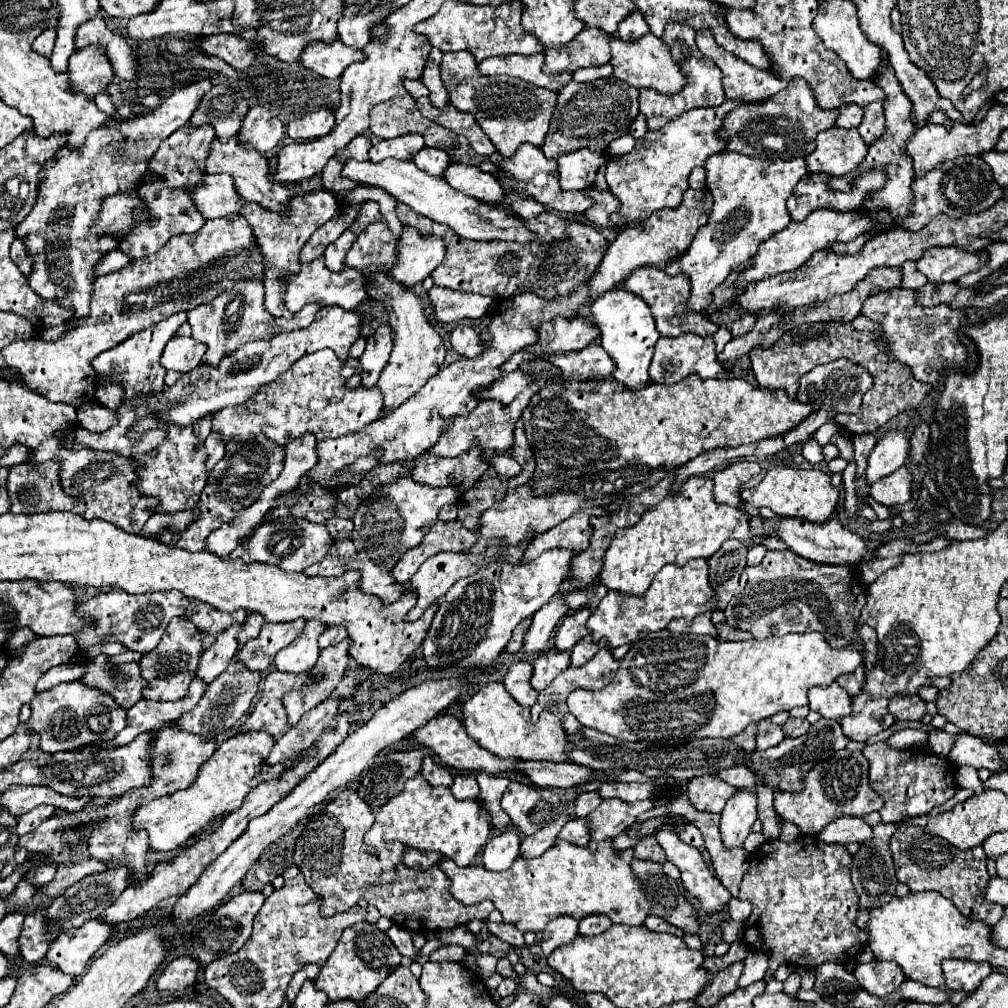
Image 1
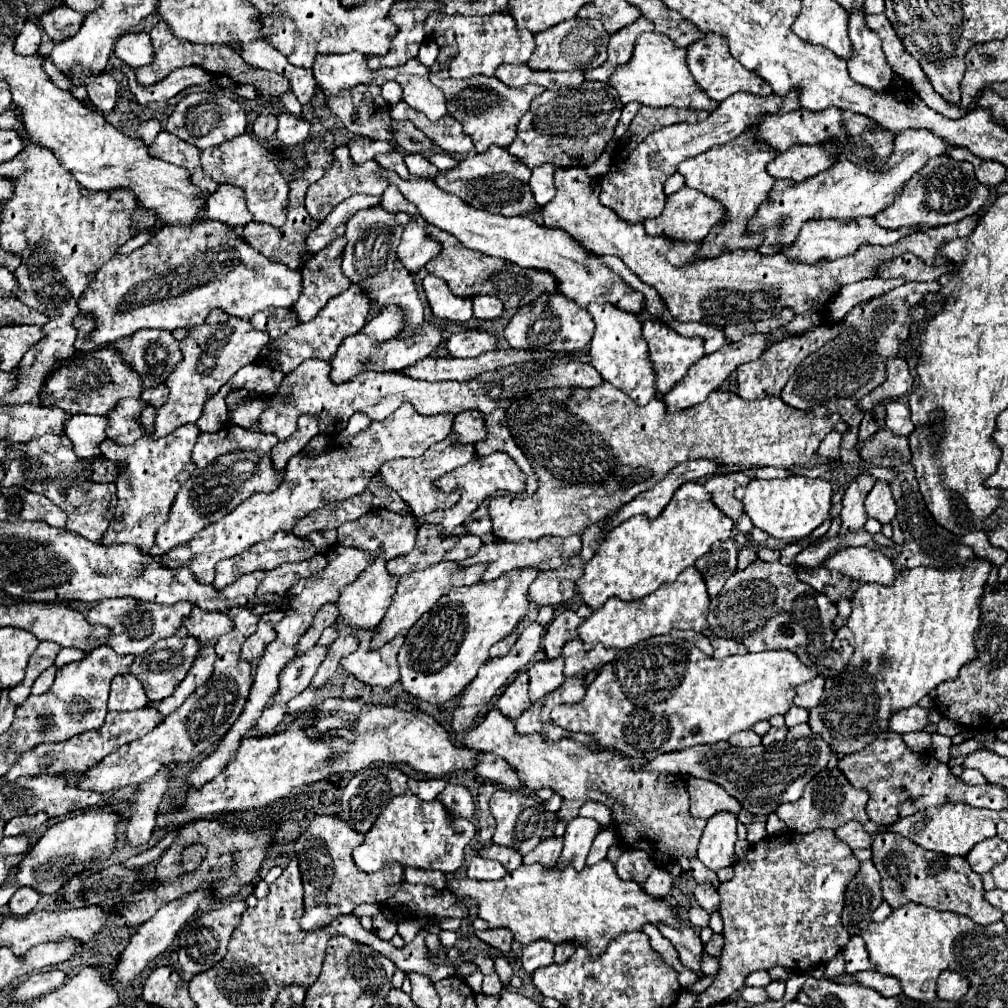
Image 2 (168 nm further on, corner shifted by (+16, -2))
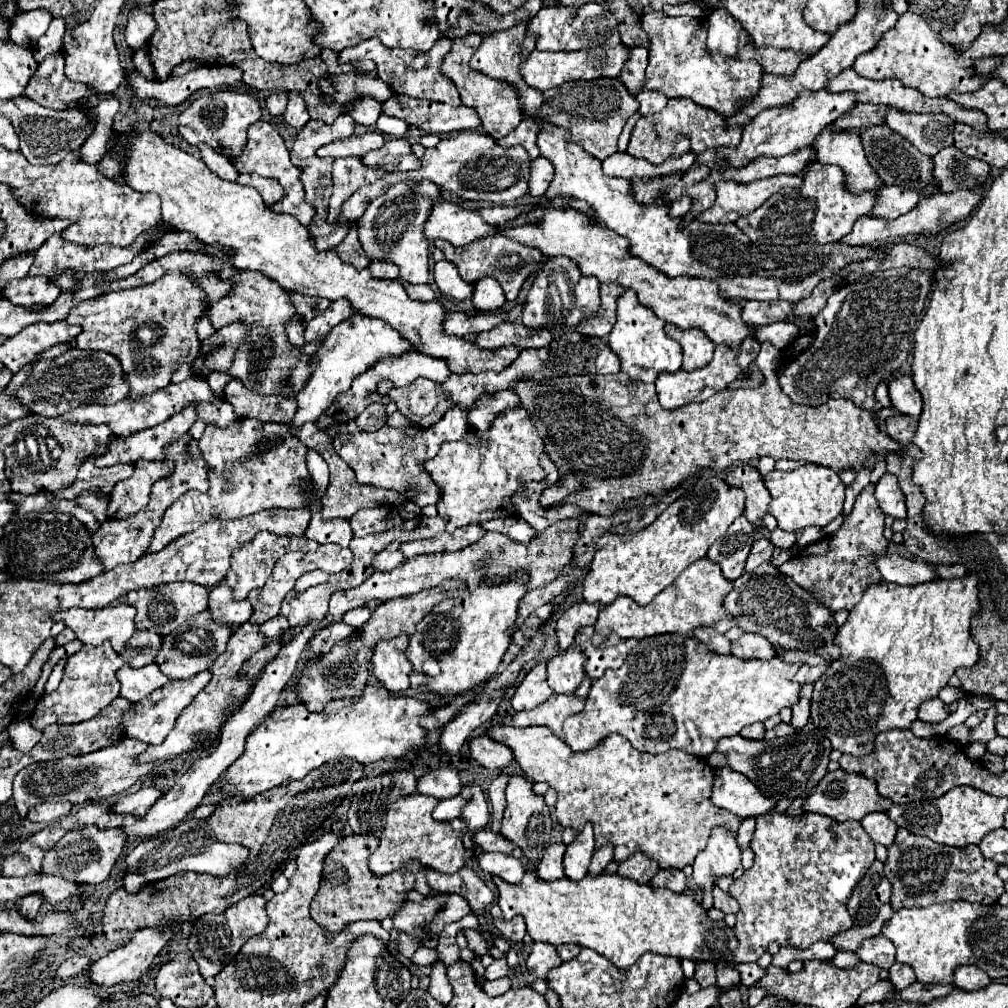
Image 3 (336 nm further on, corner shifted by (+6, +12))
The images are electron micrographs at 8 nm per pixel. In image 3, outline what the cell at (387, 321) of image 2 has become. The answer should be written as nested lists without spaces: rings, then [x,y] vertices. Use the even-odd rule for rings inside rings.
[[[424,284],[424,286],[406,286],[406,292],[408,292],[408,296],[412,298],[412,300],[422,300],[422,302],[430,302],[430,300],[434,300],[434,292],[432,292],[432,288],[428,286],[428,284]]]

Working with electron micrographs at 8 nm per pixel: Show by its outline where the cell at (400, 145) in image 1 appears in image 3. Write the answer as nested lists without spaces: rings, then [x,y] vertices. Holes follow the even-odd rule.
[[[364,132],[360,136],[350,136],[346,140],[330,142],[318,150],[318,156],[330,156],[330,158],[342,158],[342,156],[358,156],[362,158],[370,150],[384,144],[384,136],[380,132]]]

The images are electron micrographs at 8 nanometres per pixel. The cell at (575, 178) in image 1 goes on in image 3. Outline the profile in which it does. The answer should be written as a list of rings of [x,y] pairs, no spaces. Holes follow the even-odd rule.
[[[544,156],[536,158],[532,164],[532,176],[530,176],[530,194],[542,196],[548,188],[548,184],[554,178],[554,166]]]

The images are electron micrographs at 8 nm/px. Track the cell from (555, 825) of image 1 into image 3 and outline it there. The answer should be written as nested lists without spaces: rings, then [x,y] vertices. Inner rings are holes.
[[[490,828],[480,830],[478,834],[474,834],[474,842],[476,842],[484,852],[506,852],[506,854],[510,854],[510,856],[514,856],[514,858],[520,858],[520,860],[524,858],[524,852],[522,852],[518,846],[514,846],[510,840],[502,838],[502,834],[492,832]]]

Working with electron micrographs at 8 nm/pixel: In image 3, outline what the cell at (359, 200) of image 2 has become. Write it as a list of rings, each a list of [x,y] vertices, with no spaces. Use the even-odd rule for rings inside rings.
[[[460,132],[452,138],[442,138],[436,148],[428,148],[422,156],[422,166],[416,172],[392,172],[386,178],[380,178],[374,184],[362,186],[356,190],[344,204],[338,216],[338,222],[354,224],[366,210],[368,202],[384,194],[392,184],[402,180],[430,180],[436,186],[454,192],[464,200],[476,202],[492,202],[492,204],[512,204],[514,200],[522,198],[528,192],[530,180],[530,164],[532,158],[522,146],[504,148],[492,136],[478,134],[478,132]]]

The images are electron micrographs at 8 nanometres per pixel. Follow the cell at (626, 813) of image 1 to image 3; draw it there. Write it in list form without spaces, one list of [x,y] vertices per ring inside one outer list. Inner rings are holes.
[[[588,822],[582,832],[576,836],[572,844],[568,844],[566,854],[564,854],[564,874],[570,880],[582,880],[588,872],[590,860],[594,854],[594,834],[592,834],[592,824]]]

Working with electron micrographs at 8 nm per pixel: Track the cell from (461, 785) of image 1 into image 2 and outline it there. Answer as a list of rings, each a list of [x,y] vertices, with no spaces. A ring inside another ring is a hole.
[[[446,786],[442,794],[438,794],[438,800],[452,812],[452,818],[466,818],[472,820],[474,816],[474,798],[464,786]]]

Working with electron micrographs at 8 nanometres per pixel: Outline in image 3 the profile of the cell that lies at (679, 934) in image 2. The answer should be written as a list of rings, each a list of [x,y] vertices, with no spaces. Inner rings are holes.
[[[696,962],[696,974],[694,978],[700,982],[702,988],[716,984],[716,964],[714,962]]]

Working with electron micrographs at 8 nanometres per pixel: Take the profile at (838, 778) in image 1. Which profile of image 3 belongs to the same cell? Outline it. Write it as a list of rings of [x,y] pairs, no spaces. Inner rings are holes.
[[[836,768],[822,778],[822,782],[814,788],[814,792],[810,796],[804,798],[802,808],[804,808],[804,812],[818,812],[818,814],[830,816],[838,822],[844,822],[844,820],[862,820],[868,812],[886,812],[890,806],[892,806],[892,802],[878,794],[876,782],[872,778]]]

